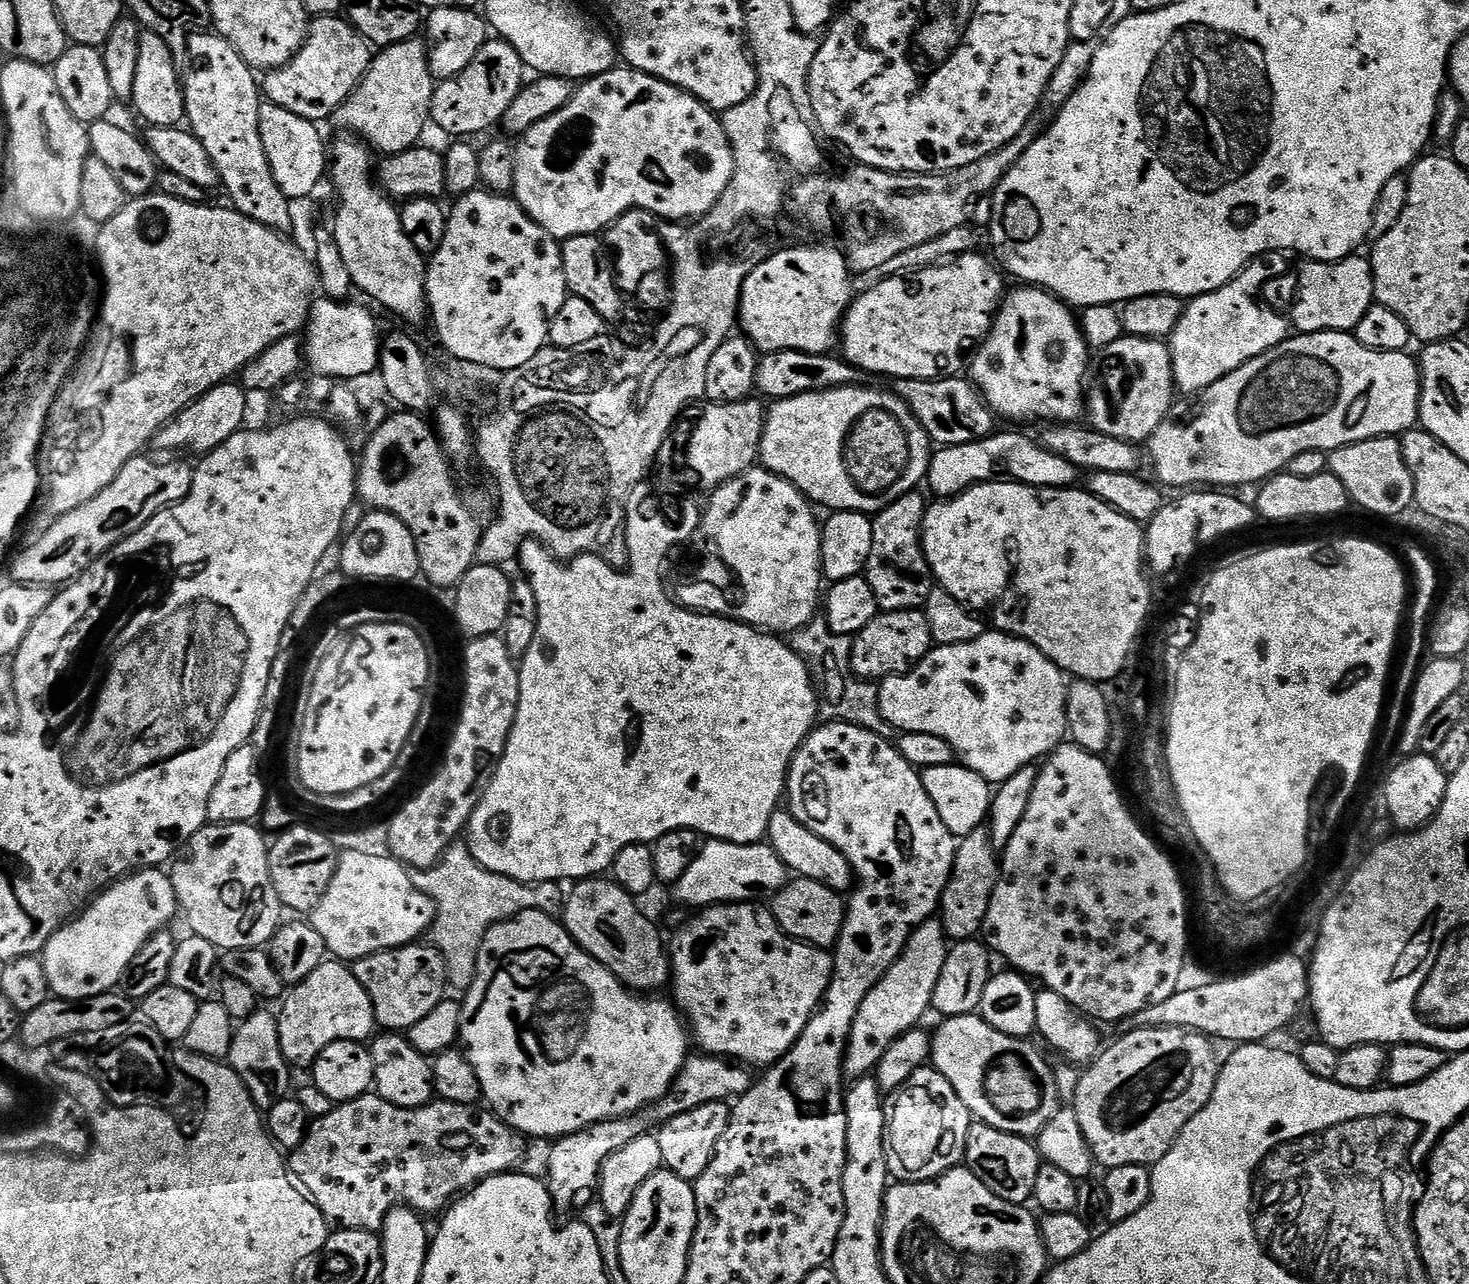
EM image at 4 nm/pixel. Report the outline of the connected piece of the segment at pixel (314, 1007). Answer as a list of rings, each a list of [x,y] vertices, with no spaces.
[[[335,958],[325,959],[314,974],[295,985],[283,997],[280,1006],[278,1042],[286,1062],[293,1069],[311,1069],[326,1046],[343,1040],[367,1041],[378,1028],[370,994],[362,990],[362,982],[354,978],[351,967]]]

